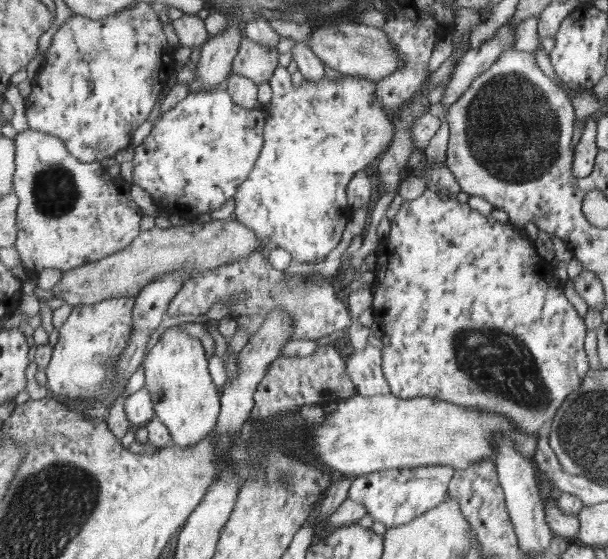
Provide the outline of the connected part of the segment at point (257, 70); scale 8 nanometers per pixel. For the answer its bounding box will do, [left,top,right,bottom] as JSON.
[231,36,280,85]

